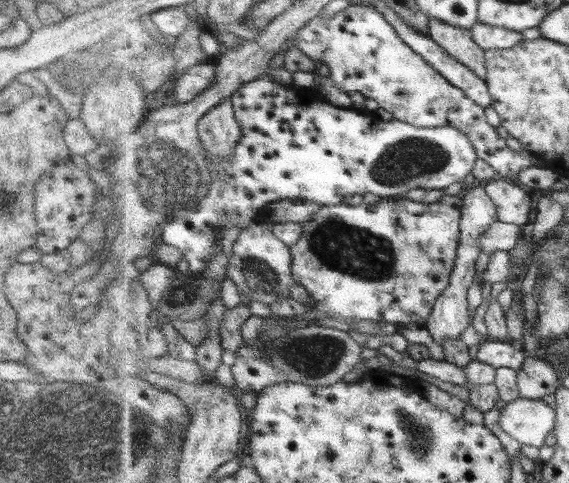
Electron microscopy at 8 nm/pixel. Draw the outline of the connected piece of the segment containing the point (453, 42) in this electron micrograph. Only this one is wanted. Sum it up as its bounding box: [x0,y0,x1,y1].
[431,19,488,81]

